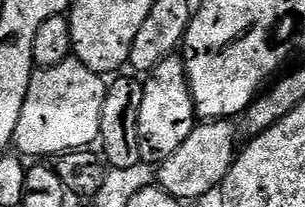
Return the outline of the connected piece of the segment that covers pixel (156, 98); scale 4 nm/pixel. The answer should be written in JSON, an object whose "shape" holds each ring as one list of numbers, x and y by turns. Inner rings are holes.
{"shape":[[179,53,169,55,155,66,143,79,142,112,138,112,138,152,140,161,153,168,166,161,182,143,186,136,198,125,196,105,190,92,184,59]]}

